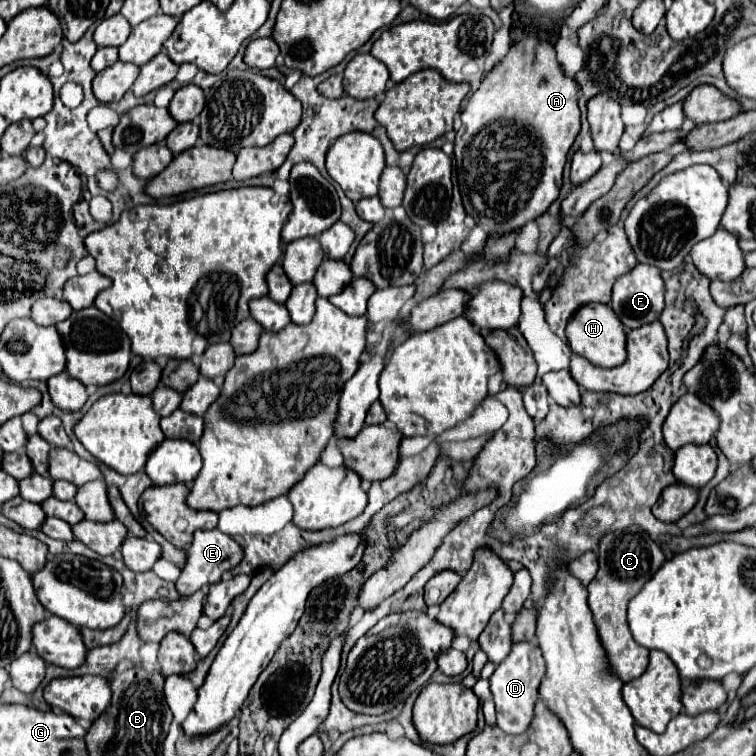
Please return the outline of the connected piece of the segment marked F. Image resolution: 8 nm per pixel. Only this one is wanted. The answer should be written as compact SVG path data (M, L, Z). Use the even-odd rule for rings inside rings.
M636 264L630 272L626 272L624 276L616 280L612 288L610 306L626 330L634 330L634 328L640 328L644 324L658 320L664 308L664 280L660 276L660 270L652 268L650 264Z

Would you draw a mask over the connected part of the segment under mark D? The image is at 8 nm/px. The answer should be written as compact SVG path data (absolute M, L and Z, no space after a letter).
M516 642L510 654L496 666L490 676L490 692L496 702L496 724L506 734L522 734L534 716L534 704L538 698L538 686L544 676L544 658L538 642Z

